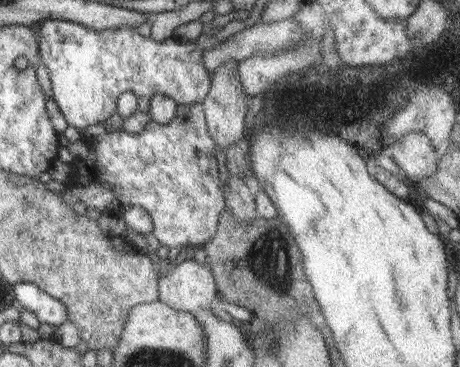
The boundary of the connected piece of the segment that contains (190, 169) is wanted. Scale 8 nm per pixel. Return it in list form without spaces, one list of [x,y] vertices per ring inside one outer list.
[[[202,103],[179,104],[176,116],[168,124],[148,122],[145,129],[132,134],[121,129],[102,133],[89,139],[89,153],[85,159],[74,161],[75,173],[57,193],[66,204],[82,202],[87,210],[96,208],[102,213],[119,213],[132,206],[140,206],[152,217],[154,238],[168,248],[202,247],[215,236],[220,213],[225,210],[225,194],[218,177],[216,145],[209,135]]]

